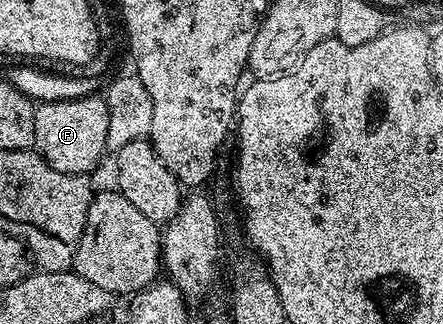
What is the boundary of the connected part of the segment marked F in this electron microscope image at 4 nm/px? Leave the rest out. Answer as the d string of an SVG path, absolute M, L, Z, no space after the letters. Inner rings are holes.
M92 93L82 95L80 99L62 99L52 103L40 102L35 108L35 120L33 121L33 133L35 134L34 146L45 162L53 165L61 173L73 173L74 175L92 174L91 170L103 159L103 154L108 154L107 138L109 137L109 109L106 98Z

